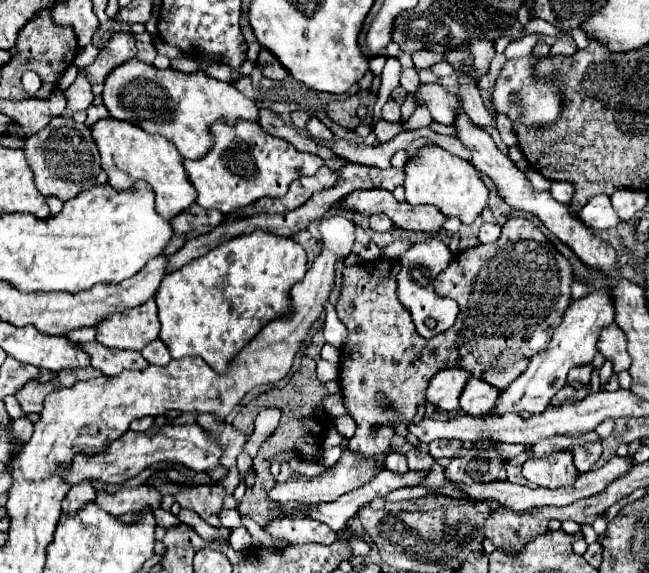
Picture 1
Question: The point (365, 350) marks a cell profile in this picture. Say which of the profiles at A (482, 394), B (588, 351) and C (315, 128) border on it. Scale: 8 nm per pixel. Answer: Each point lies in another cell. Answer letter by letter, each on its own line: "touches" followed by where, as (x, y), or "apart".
A: touches (485, 382)
B: touches (541, 351)
C: apart

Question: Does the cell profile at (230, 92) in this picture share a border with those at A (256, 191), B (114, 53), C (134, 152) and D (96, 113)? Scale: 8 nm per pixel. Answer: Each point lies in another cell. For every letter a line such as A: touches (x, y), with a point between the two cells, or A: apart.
A: touches (213, 139)
B: touches (117, 67)
C: touches (150, 132)
D: touches (107, 109)

